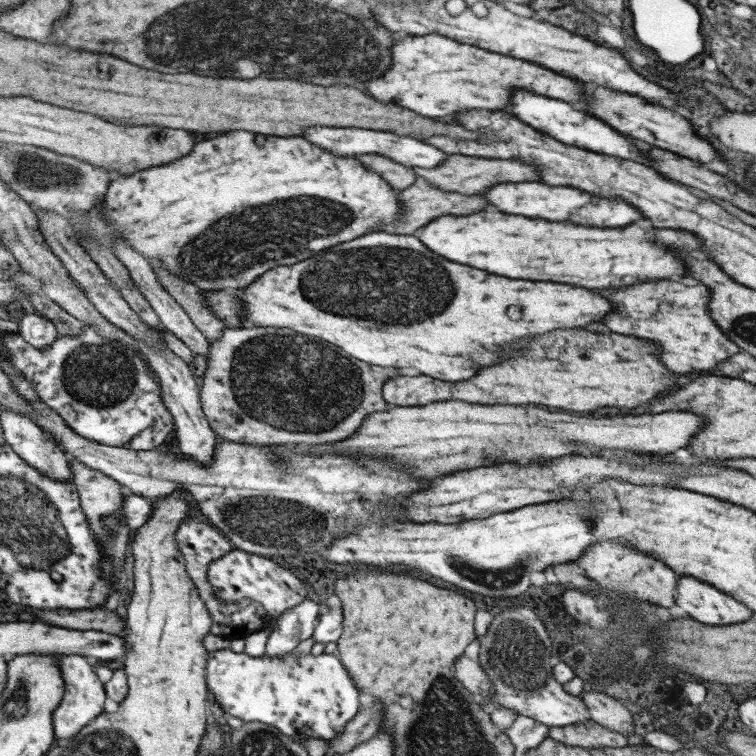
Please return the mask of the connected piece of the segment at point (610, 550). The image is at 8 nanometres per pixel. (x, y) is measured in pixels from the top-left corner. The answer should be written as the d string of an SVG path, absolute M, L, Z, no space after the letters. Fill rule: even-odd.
M606 540L596 542L586 549L586 553L574 559L572 564L578 564L589 581L596 582L602 590L618 594L628 600L640 600L654 606L669 609L675 604L677 582L679 576L670 570L664 562L656 560L654 556L648 556L642 550L636 550L634 546L620 544L620 540Z

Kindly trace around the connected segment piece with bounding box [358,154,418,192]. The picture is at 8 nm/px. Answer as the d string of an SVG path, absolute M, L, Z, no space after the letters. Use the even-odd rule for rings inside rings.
M366 154L358 156L358 160L362 166L378 172L388 182L388 186L392 186L398 192L404 190L418 178L414 167L402 166L386 156Z

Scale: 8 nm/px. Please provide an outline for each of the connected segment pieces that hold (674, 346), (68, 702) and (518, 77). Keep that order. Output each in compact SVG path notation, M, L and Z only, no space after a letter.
M654 280L618 290L606 288L602 298L611 305L611 312L601 320L604 329L652 342L659 347L659 360L666 364L668 370L678 374L709 374L716 369L718 363L738 354L738 346L709 316L706 306L710 294L706 286L684 286L670 280Z
M52 654L58 660L58 670L62 670L62 680L66 682L66 693L62 695L60 705L54 709L54 736L58 740L69 740L88 726L100 714L104 714L106 692L104 683L100 682L95 667L88 663L88 657L81 654Z
M439 34L408 35L394 41L390 52L392 64L388 72L368 80L366 92L378 102L392 102L432 119L448 118L446 121L454 122L456 118L452 116L466 108L504 110L514 88L526 88L542 96L572 102L575 108L586 108L590 99L576 79L521 58L490 52Z

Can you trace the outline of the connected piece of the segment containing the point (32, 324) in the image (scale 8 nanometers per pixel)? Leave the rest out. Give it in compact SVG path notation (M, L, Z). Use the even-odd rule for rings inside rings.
M26 314L19 325L17 334L35 350L46 349L59 338L55 324L41 315Z

